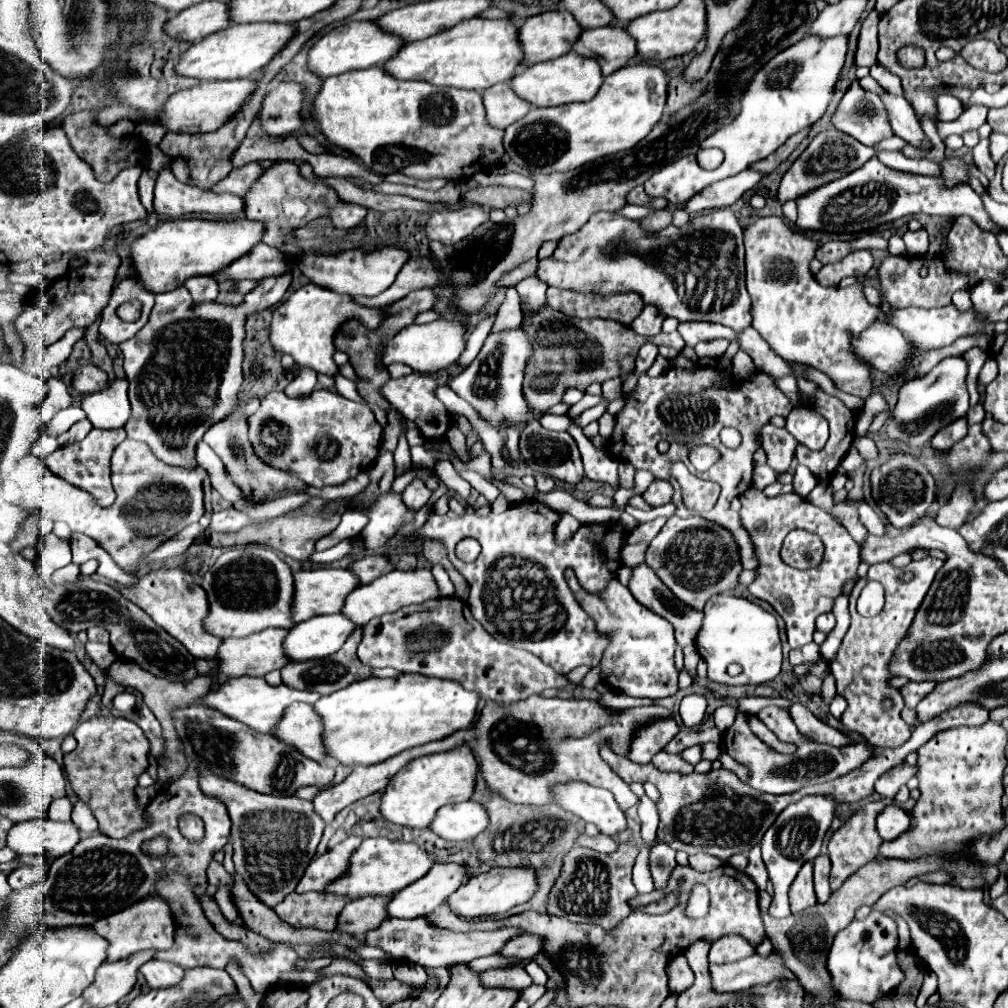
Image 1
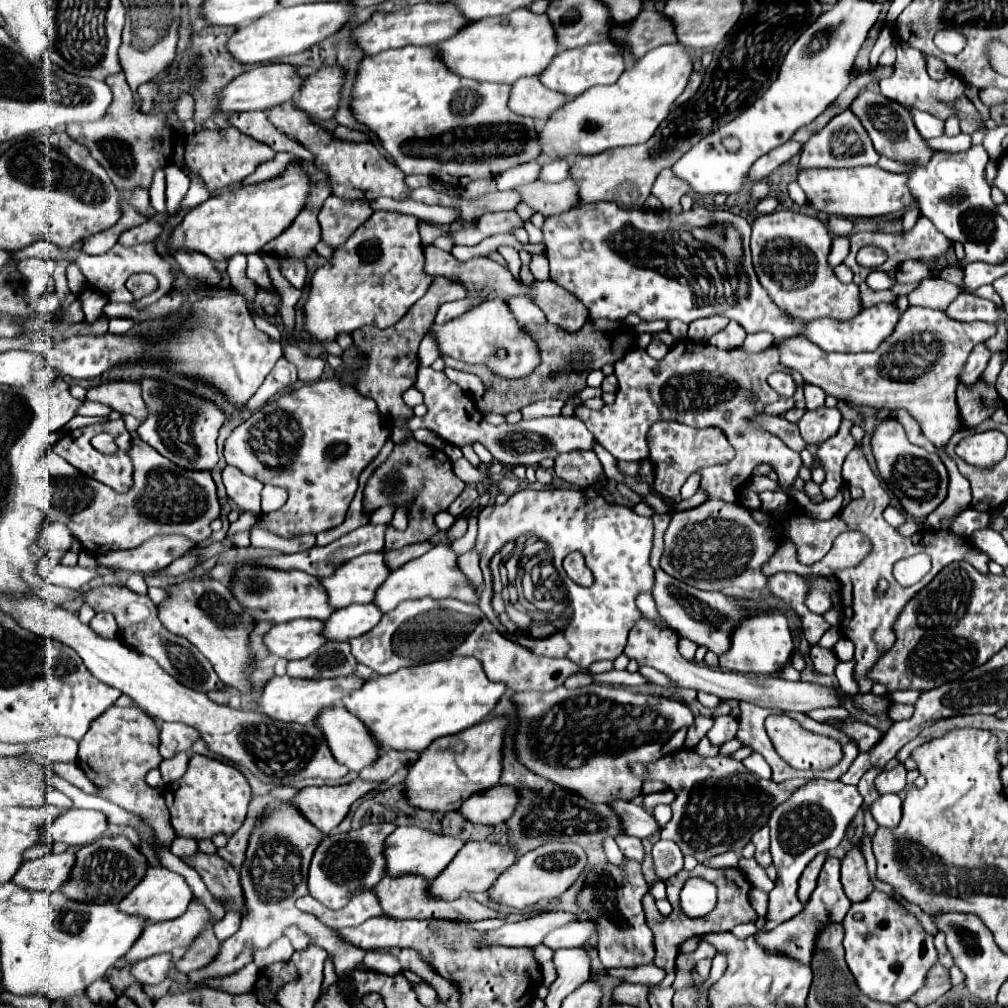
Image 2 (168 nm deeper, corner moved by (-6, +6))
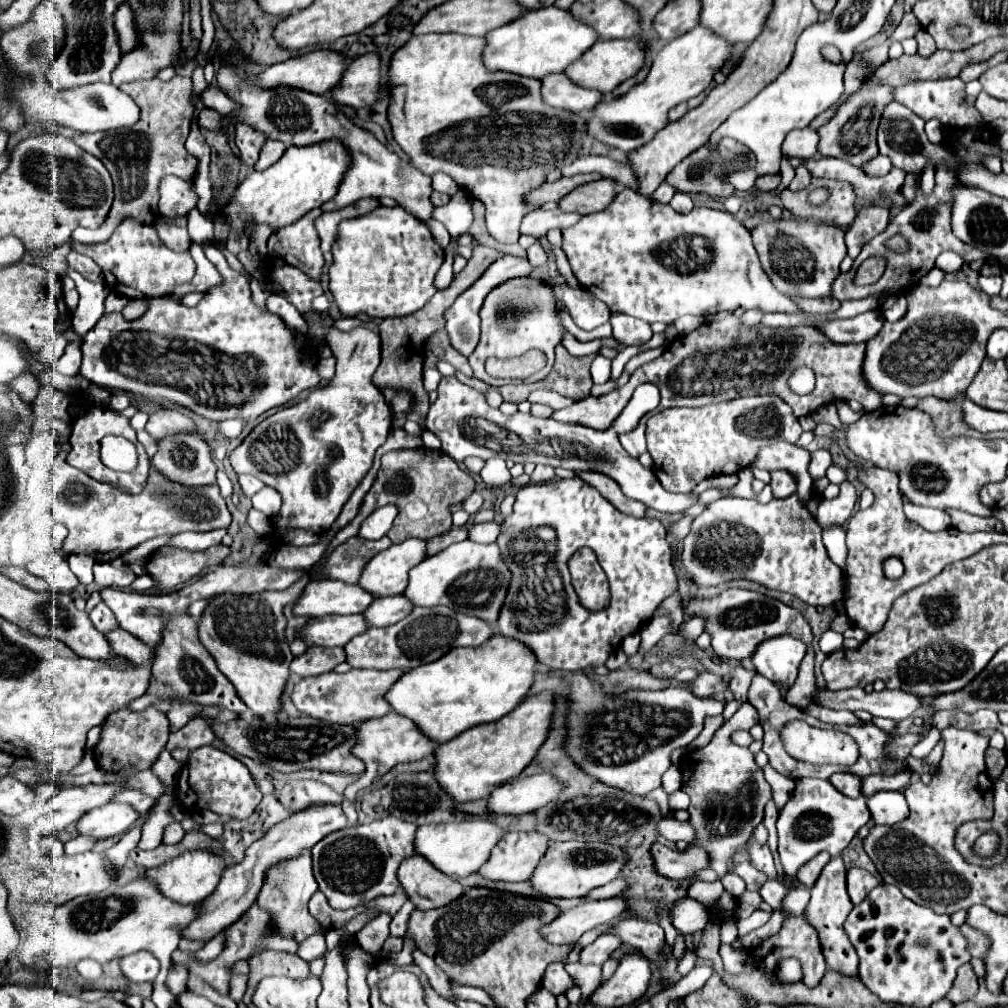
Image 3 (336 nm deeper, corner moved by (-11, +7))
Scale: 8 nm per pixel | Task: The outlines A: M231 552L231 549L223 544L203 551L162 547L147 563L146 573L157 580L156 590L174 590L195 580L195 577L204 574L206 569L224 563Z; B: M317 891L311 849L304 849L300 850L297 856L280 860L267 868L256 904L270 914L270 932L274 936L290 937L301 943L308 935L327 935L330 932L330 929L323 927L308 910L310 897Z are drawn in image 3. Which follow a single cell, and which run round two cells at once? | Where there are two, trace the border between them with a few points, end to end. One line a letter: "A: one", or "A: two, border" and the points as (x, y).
A: one
B: one

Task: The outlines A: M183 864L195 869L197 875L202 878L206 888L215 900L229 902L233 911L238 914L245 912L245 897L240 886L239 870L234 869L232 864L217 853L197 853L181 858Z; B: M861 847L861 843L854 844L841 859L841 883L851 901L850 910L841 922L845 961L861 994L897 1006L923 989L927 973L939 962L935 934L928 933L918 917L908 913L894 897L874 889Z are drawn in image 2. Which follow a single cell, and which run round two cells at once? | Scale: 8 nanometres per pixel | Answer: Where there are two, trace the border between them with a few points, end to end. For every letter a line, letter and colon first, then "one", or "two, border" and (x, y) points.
A: one
B: two, border (875, 890), (863, 900), (851, 903)

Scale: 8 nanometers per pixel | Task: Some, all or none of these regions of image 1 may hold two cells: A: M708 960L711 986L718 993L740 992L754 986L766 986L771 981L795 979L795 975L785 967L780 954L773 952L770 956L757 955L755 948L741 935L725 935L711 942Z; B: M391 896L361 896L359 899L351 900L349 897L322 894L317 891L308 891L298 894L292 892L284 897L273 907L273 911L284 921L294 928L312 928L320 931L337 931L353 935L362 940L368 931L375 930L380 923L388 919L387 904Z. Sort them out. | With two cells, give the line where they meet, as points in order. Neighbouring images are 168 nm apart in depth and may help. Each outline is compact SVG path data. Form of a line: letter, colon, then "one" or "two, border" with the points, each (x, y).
A: two, border (754, 954), (732, 962), (709, 964)
B: two, border (351, 900), (337, 915), (335, 930)

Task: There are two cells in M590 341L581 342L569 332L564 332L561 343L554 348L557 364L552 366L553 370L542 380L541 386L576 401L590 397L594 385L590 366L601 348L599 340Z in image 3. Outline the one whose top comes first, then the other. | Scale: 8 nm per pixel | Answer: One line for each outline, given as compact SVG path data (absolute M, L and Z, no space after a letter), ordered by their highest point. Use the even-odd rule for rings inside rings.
M564 332L561 339L561 344L564 344L566 350L575 357L582 357L598 353L601 348L599 340L590 340L591 342L581 342L569 332Z
M560 343L554 348L555 354L557 354L557 364L552 366L553 370L550 370L549 376L542 380L541 386L576 401L590 397L594 385L590 376L590 366L598 353L575 357L566 350L564 344Z

